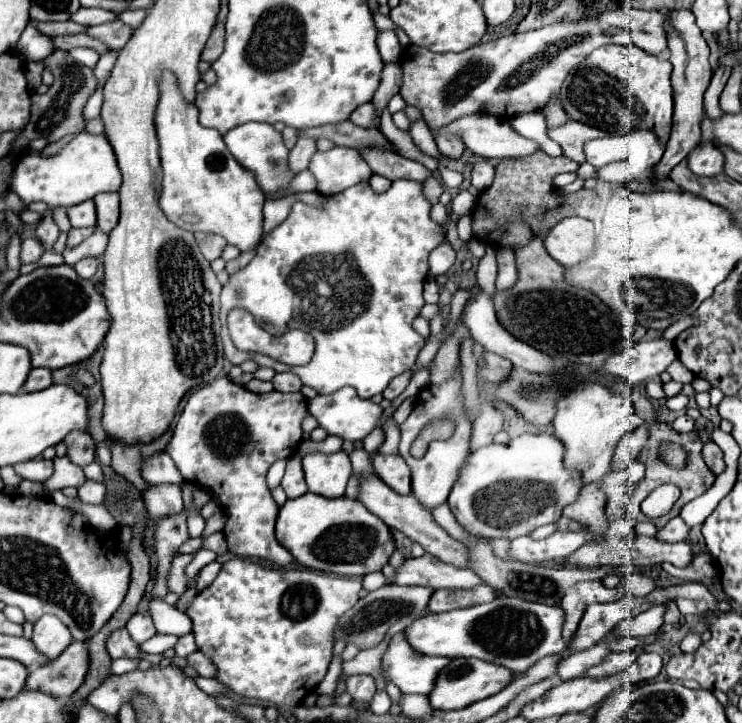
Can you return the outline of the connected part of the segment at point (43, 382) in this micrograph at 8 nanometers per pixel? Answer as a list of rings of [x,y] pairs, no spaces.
[[[33,369],[23,385],[23,391],[41,391],[41,389],[47,389],[49,385],[53,385],[53,379],[51,379],[51,369]]]

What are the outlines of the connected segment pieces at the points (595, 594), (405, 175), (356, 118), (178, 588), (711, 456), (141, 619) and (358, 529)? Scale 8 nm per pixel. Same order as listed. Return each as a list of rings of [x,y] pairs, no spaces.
[[[581,581],[575,585],[575,589],[581,593],[581,597],[585,599],[585,603],[607,603],[607,601],[619,601],[623,599],[623,589],[615,587],[615,589],[607,589],[601,581]]]
[[[361,147],[359,153],[363,159],[369,163],[373,173],[383,175],[391,181],[395,179],[413,179],[413,181],[423,181],[427,175],[431,175],[421,163],[405,159],[393,151],[387,149],[375,149],[375,147]]]
[[[373,103],[359,105],[359,109],[355,109],[355,113],[351,113],[349,119],[359,127],[365,127],[365,129],[373,127],[375,125],[375,107],[373,107]]]
[[[179,555],[179,557],[175,557],[175,561],[171,561],[171,573],[167,575],[167,589],[171,593],[181,595],[187,589],[185,565],[191,561],[191,557],[195,557],[195,555]]]
[[[713,441],[707,443],[707,445],[703,445],[703,461],[707,463],[707,467],[709,467],[715,475],[723,473],[723,469],[725,469],[723,451],[721,451]]]
[[[139,613],[129,619],[127,631],[129,631],[129,635],[137,643],[143,643],[156,634],[152,617],[149,617],[149,615],[139,615]]]
[[[305,493],[289,499],[277,517],[277,539],[307,569],[337,573],[347,577],[363,577],[381,571],[395,551],[389,527],[367,507],[349,497],[327,499],[317,493]]]

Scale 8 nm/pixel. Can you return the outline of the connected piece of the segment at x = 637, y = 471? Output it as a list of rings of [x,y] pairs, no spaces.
[[[635,459],[629,467],[627,467],[627,475],[629,475],[629,479],[631,481],[641,481],[643,477],[645,477],[645,465],[639,461],[639,459]]]

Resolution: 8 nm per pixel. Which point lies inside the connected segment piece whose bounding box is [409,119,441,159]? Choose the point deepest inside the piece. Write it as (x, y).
(420, 133)

